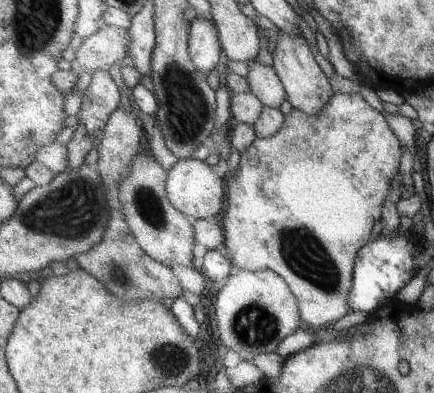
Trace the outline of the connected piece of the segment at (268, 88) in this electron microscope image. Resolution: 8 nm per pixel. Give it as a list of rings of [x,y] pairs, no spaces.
[[[254,58],[248,61],[246,78],[249,91],[264,105],[278,108],[287,99],[274,67],[268,67]]]

